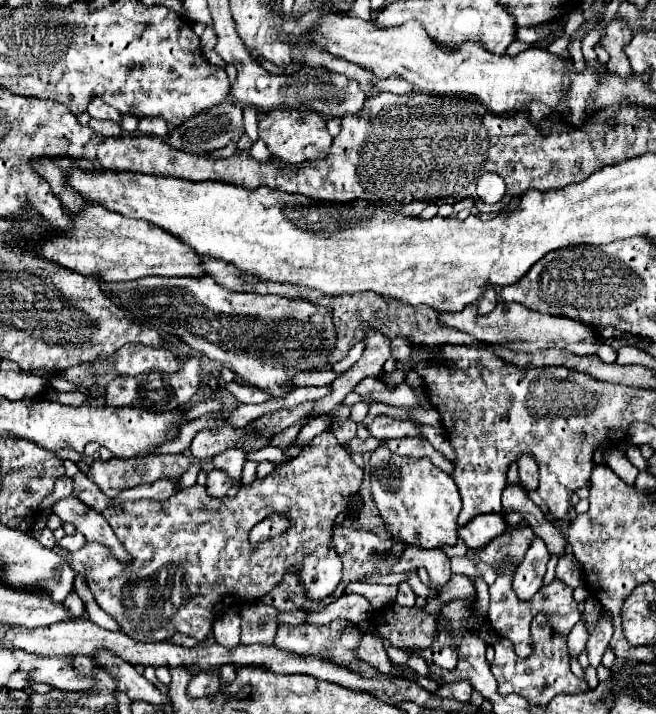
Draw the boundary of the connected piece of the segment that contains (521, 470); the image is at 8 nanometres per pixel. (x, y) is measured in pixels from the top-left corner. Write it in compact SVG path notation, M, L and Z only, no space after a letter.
M528 453L520 455L520 459L518 459L518 475L526 489L538 487L538 465L536 465L534 457L528 457Z

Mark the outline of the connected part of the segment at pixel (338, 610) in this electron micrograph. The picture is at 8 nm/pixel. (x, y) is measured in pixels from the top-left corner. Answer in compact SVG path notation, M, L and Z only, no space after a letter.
M342 595L324 609L308 611L306 623L326 625L332 619L348 619L352 623L360 623L362 619L370 619L370 615L372 615L372 605L364 595Z

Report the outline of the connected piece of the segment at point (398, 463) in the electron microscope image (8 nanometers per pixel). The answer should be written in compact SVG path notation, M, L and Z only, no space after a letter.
M380 445L370 457L372 495L388 533L408 545L436 549L440 545L454 545L458 539L458 513L462 507L454 479L436 469L426 457L412 459L394 455L386 445Z

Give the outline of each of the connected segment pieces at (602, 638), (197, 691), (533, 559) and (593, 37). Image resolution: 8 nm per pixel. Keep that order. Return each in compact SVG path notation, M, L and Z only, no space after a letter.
M600 617L600 621L598 621L598 625L596 625L596 629L590 635L588 645L586 645L586 651L588 651L592 667L598 667L602 663L602 655L608 649L610 637L612 637L612 625L604 617Z
M200 673L190 681L188 697L208 697L208 695L216 693L216 689L218 689L216 677L212 677L210 673Z
M536 537L530 549L526 551L522 563L514 571L512 587L516 597L520 597L522 601L530 601L534 597L534 593L542 587L542 577L546 573L548 559L548 547L544 545L544 541L540 541L540 537Z
M590 31L584 39L582 39L582 53L584 53L584 59L588 59L590 65L596 65L596 53L594 53L594 45L600 41L602 37L602 31Z

